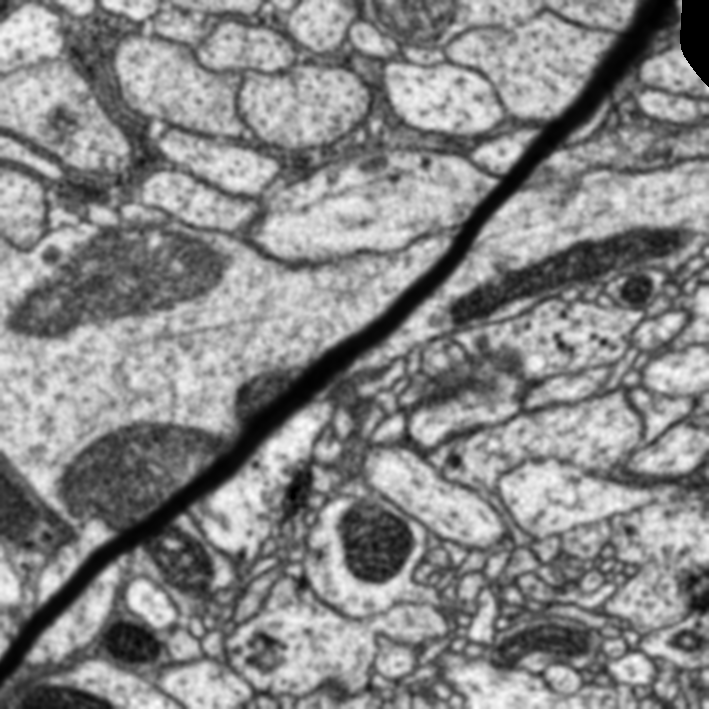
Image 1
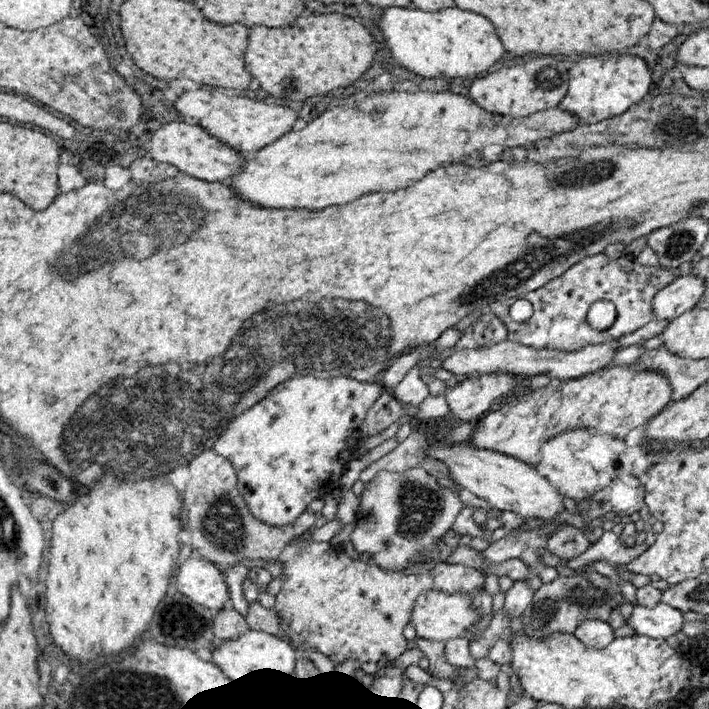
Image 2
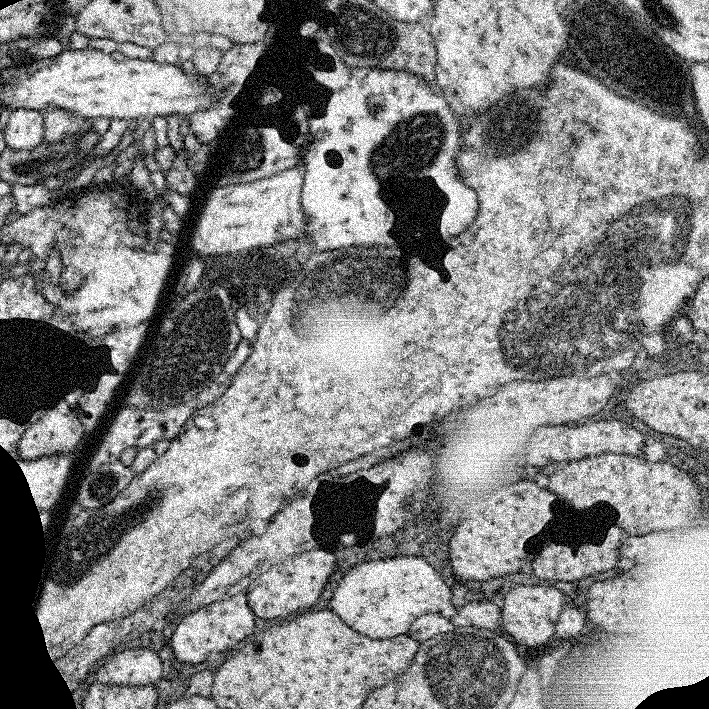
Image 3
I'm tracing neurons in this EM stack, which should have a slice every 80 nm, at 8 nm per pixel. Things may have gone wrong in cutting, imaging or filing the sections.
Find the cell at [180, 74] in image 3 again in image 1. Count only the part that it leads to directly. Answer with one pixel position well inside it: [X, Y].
[515, 708]

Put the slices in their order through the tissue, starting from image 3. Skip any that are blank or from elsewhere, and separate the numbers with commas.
3, 1, 2

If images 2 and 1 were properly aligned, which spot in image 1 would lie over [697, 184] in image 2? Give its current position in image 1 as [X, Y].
[663, 223]

